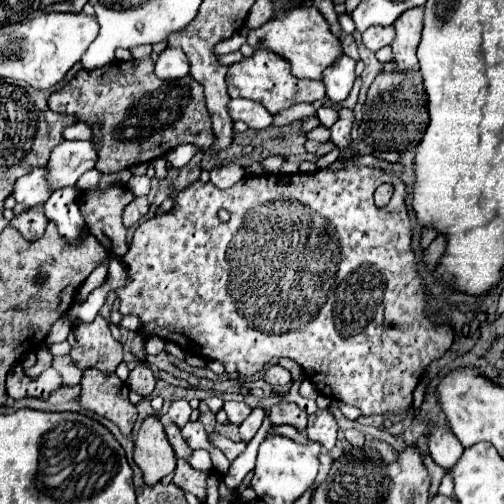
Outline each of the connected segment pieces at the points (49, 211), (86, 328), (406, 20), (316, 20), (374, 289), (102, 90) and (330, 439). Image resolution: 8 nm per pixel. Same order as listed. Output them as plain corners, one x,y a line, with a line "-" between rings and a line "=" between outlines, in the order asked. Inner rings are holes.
76,188
56,190
50,196
50,200
44,204
44,208
46,208
46,218
56,222
60,236
70,246
80,244
90,234
88,224
86,224
84,216
80,214
80,208
78,208
=
100,314
94,322
74,326
68,342
72,346
70,356
80,370
96,366
102,372
114,372
122,362
122,344
112,338
108,320
=
416,6
416,8
410,8
408,12
400,14
398,20
394,22
396,38
392,42
392,52
394,52
394,60
398,64
396,70
408,70
414,64
418,64
416,48
420,44
422,20
424,20
424,6
=
300,6
292,12
288,12
288,16
280,16
280,20
268,20
264,26
250,30
246,42
254,50
270,48
276,54
280,54
282,58
286,58
292,64
294,76
298,76
298,78
322,78
322,72
344,54
340,38
332,34
330,24
320,14
320,10
314,6
310,6
310,8
=
346,166
336,172
320,170
314,174
262,174
262,176
244,176
234,186
222,190
214,186
212,182
196,180
176,196
176,204
170,212
164,212
160,216
154,216
150,220
144,220
130,242
128,252
122,256
124,266
128,266
128,282
116,290
116,296
120,300
120,312
122,314
136,314
142,320
142,330
134,338
132,352
136,358
144,358
142,348
146,338
160,336
162,340
176,342
190,354
198,354
208,360
218,360
224,364
226,372
240,372
244,376
254,376
256,372
264,370
264,366
272,358
292,358
298,362
310,382
316,384
318,392
324,396
330,396
334,400
342,400
346,404
358,406
364,416
374,414
402,414
412,410
412,392
428,368
430,362
442,358
454,340
454,332
450,324
428,320
430,314
426,312
428,306
428,290
426,284
418,272
416,254
412,248
412,226
410,226
410,212
406,206
406,184
396,174
386,174
378,168
366,168
366,166
-
384,184
394,184
394,196
384,206
374,206
374,190
-
226,208
232,214
232,222
220,222
218,210
=
152,58
130,60
130,62
114,60
112,64
106,64
104,68
80,70
72,82
68,82
62,90
58,90
50,96
48,106
54,112
76,114
80,122
86,122
94,128
94,142
98,146
96,168
100,172
120,172
138,162
150,162
150,160
166,154
168,150
176,148
178,144
190,142
190,144
196,144
196,146
208,150
216,142
216,136
212,130
210,114
204,106
204,92
202,92
200,84
192,76
184,76
180,80
168,80
168,82
160,80
154,74
=
316,410
314,414
308,416
308,426
306,426
306,436
308,440
320,442
328,450
336,442
336,418
332,416
330,410

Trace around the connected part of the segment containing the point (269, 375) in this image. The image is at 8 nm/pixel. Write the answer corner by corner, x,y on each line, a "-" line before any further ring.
270,366
268,370
266,370
266,374
264,374
264,380
268,382
268,384
272,384
272,386
284,386
284,384
288,384
290,380
292,380
292,376
290,376
290,372
286,370
286,368
282,368
282,366

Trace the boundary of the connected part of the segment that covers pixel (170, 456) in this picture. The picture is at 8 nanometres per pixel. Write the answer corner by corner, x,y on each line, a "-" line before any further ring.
156,414
148,416
142,422
134,444
134,462
144,472
146,484
160,482
166,474
170,474
176,468
176,454

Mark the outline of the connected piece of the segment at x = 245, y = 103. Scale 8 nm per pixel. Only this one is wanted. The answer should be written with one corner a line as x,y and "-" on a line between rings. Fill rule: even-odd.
230,100
228,110
234,120
242,120
254,130
268,128
274,120
274,116
262,104
254,102
254,100

